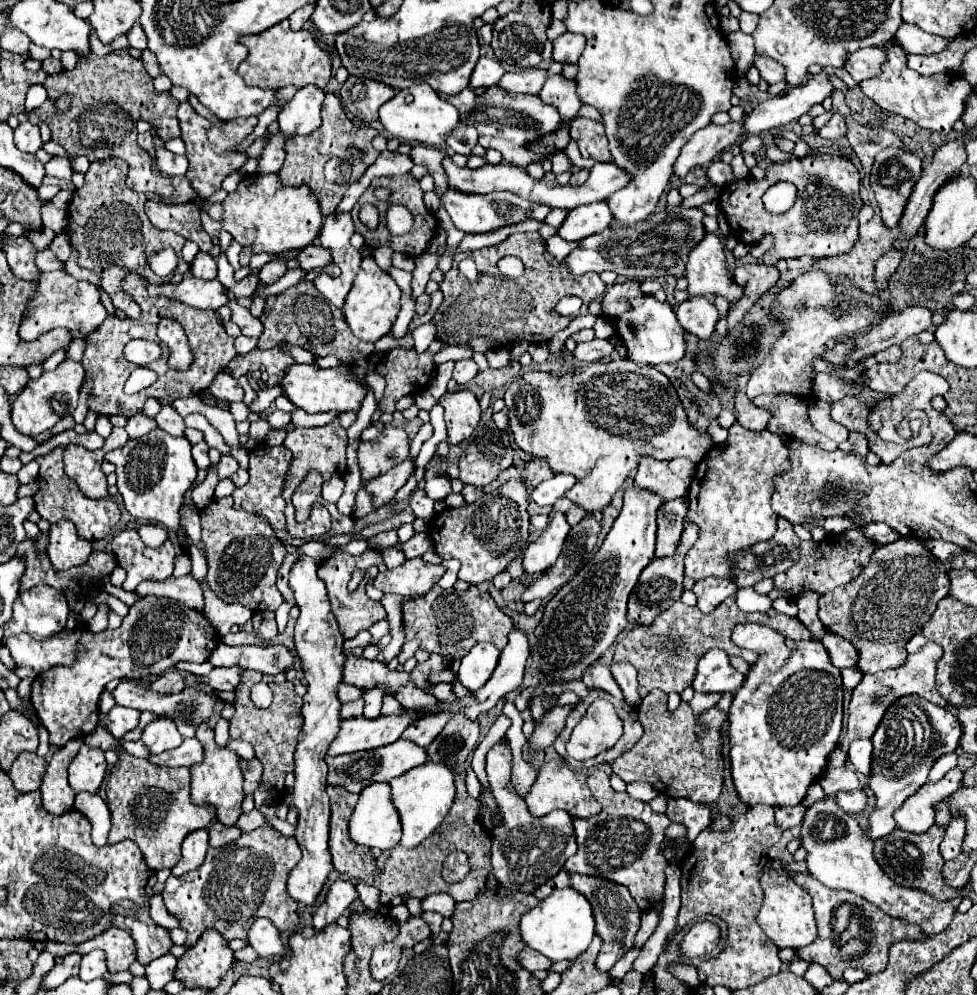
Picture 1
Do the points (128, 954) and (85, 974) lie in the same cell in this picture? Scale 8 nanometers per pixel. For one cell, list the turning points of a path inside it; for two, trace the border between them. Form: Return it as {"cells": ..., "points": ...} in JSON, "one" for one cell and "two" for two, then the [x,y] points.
{"cells":"two","points":[[83,955],[86,955],[87,953],[90,953],[94,950],[103,950],[106,955],[108,974]]}

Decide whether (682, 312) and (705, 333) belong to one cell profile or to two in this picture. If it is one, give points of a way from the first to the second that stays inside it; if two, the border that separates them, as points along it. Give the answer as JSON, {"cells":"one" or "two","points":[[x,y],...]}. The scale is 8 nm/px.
{"cells":"one","points":[[688,325]]}

